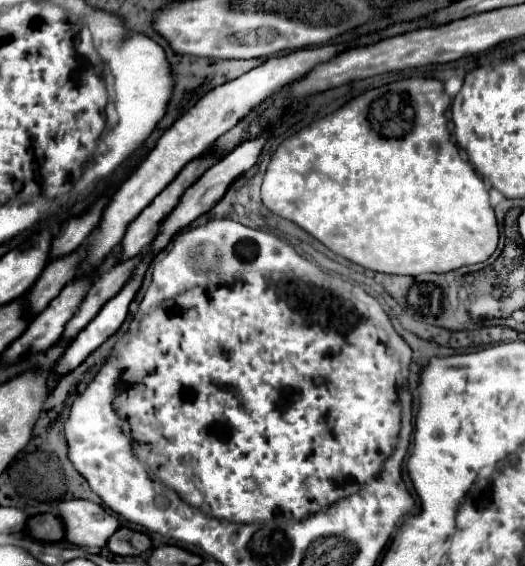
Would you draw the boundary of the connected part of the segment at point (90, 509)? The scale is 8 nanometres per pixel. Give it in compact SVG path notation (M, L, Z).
M83 499L61 501L57 515L63 517L67 529L65 541L79 547L105 547L119 527L119 519L111 511Z

